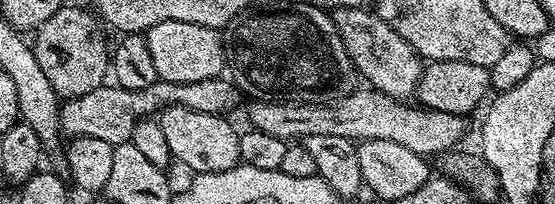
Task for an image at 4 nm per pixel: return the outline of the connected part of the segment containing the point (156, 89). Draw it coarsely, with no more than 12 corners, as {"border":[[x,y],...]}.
{"border":[[224,76],[199,83],[106,83],[61,106],[66,138],[124,145],[167,107],[232,114]]}

